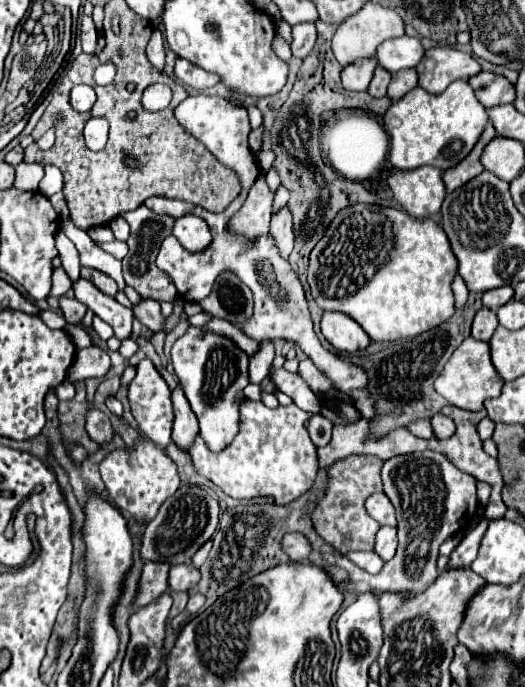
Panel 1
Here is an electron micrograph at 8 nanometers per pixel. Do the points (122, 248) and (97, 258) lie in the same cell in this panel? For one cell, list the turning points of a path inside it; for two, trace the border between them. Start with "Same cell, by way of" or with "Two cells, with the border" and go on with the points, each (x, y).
Two cells, with the border (100, 245), (100, 248), (103, 248), (105, 252), (112, 254), (115, 258), (117, 258), (117, 260), (122, 261)

